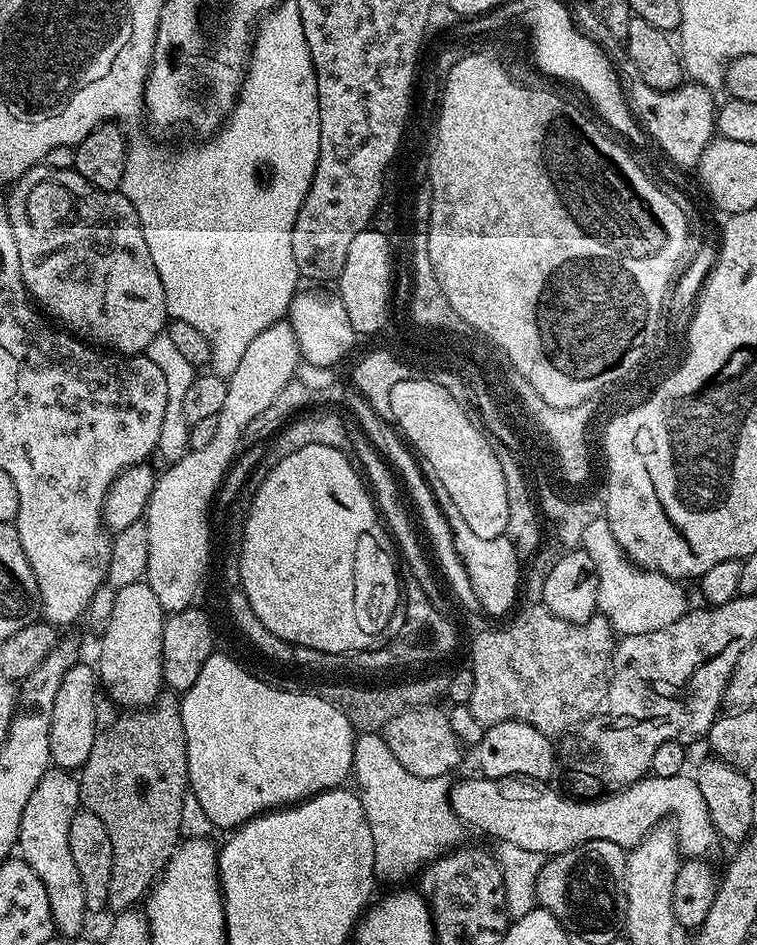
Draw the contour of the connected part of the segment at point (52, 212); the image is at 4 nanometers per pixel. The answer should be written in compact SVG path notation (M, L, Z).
M43 162L37 164L35 168L28 169L27 172L23 172L19 180L11 185L10 191L12 193L6 197L10 230L14 230L14 242L18 242L18 258L22 266L24 287L27 288L29 297L45 313L53 312L61 320L61 322L59 321L61 325L69 324L69 326L64 326L71 329L77 337L91 342L97 349L111 350L123 357L147 353L148 347L159 336L161 339L170 317L166 306L166 294L162 290L162 278L158 278L158 270L154 270L154 258L150 258L150 250L146 247L146 237L143 236L142 226L138 222L138 210L134 210L134 206L130 206L130 198L126 198L119 191L107 192L90 186L90 182L86 182L86 178L82 178L82 174L78 174L75 168L52 168Z

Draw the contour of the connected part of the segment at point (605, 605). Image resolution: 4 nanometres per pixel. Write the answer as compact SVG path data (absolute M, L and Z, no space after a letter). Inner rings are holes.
M607 516L595 518L582 533L583 551L594 558L594 570L598 574L599 615L608 619L613 633L620 636L630 634L650 634L650 630L662 630L666 626L674 626L678 618L690 611L688 596L684 593L685 585L663 576L661 572L649 572L639 568L628 559L627 554L618 546L618 538L614 538L614 530L610 530Z

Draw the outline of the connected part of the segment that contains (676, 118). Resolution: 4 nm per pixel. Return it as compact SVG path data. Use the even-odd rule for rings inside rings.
M586 2L571 5L572 21L577 28L598 45L607 54L610 62L620 74L620 84L624 87L624 97L628 103L628 109L632 111L632 117L637 124L644 129L645 133L653 140L676 166L691 166L692 161L700 153L705 140L713 140L716 132L716 109L717 101L712 101L713 93L695 82L685 82L669 92L654 90L654 86L642 79L638 74L638 66L634 66L634 58L630 58L627 47L621 41L610 34L606 22L590 10Z

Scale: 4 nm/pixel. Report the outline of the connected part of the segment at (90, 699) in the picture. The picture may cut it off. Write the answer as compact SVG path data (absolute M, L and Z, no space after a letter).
M78 662L66 670L62 686L58 686L58 698L54 698L54 718L50 718L50 754L57 768L79 770L86 758L90 758L90 746L98 731L96 725L96 688L98 692L98 672L85 662Z

